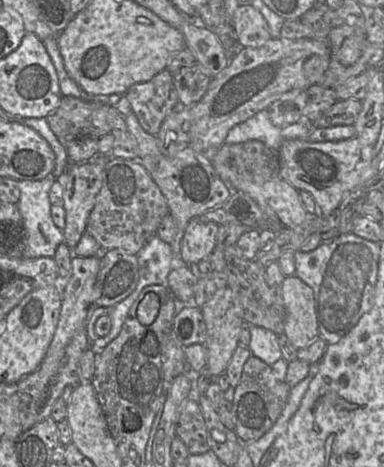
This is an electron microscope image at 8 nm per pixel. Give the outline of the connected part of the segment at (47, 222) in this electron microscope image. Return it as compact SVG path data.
M52 174L38 181L18 181L20 198L16 205L22 217L23 226L23 238L21 241L20 253L21 258L53 258L56 253L57 247L60 244L64 244L63 231L54 224L51 217L52 204L49 199L49 191L54 182L55 177Z

